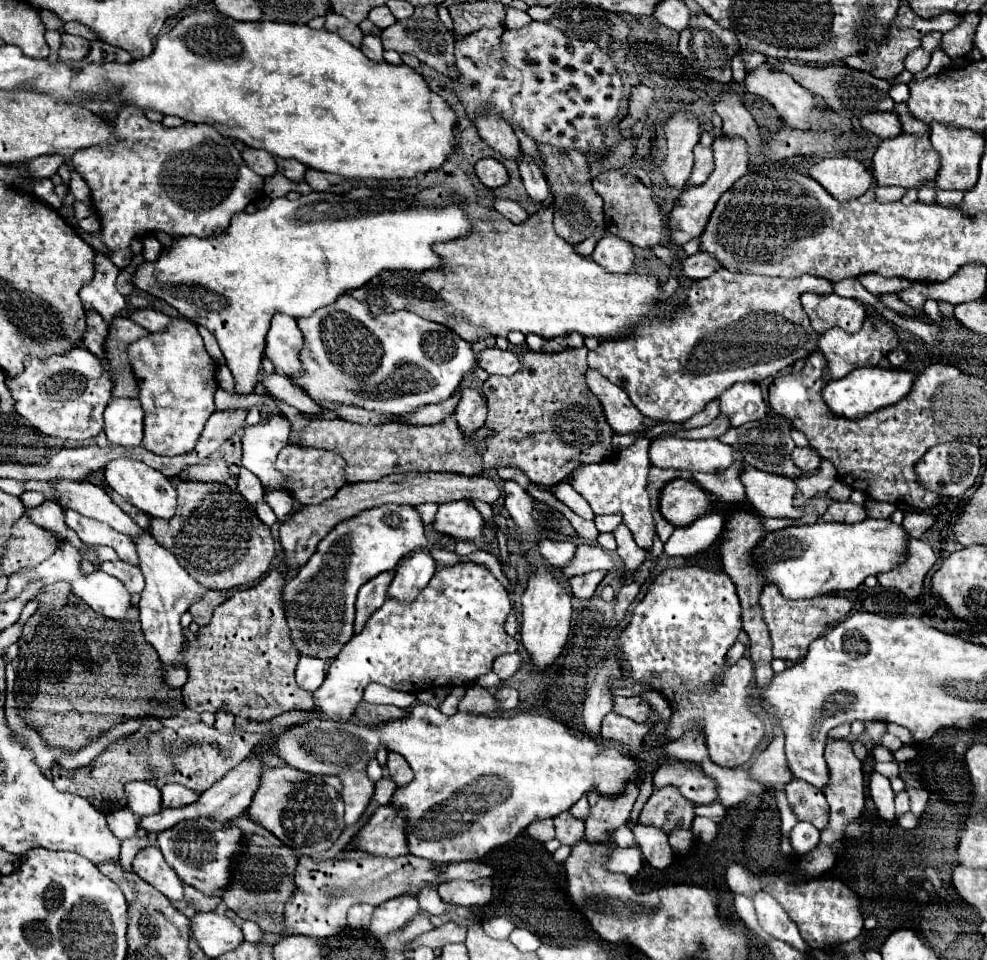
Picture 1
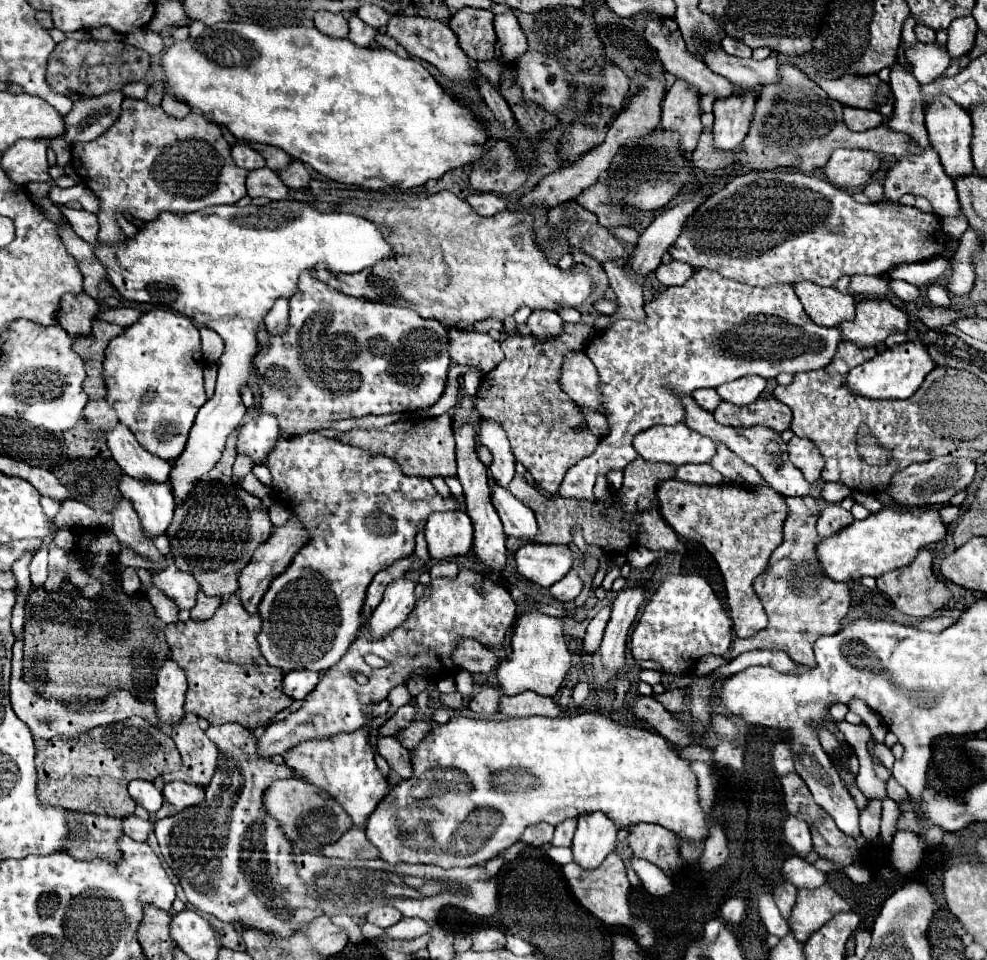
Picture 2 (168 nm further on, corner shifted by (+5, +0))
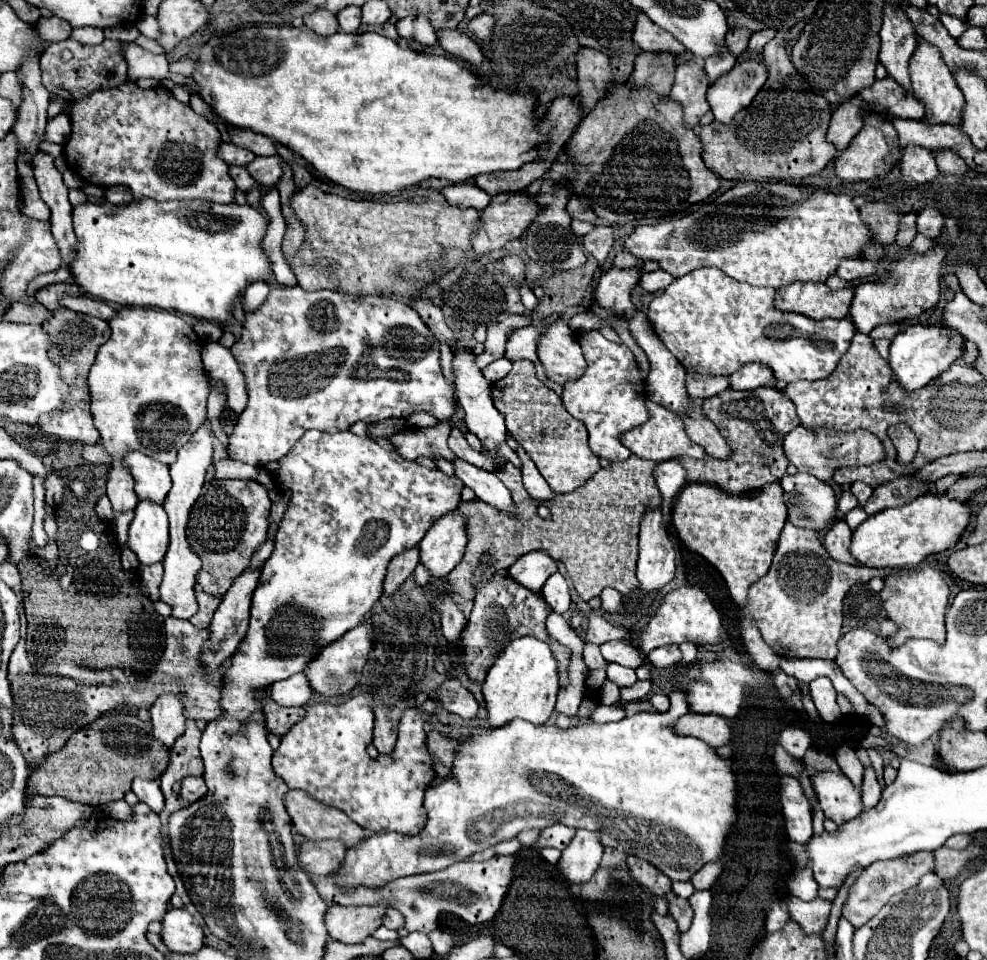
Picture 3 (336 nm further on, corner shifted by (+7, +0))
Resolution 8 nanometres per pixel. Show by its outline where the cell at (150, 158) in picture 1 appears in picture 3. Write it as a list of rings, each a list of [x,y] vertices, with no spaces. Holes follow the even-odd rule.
[[[122,83],[122,87],[94,91],[88,99],[76,101],[72,135],[64,145],[68,167],[96,187],[128,187],[134,201],[150,197],[232,203],[238,187],[230,179],[230,165],[218,157],[220,131],[176,101],[172,91],[166,91],[164,87],[140,89],[134,83]]]

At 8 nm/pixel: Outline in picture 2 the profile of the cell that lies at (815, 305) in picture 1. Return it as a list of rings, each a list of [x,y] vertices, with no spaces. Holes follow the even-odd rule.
[[[808,281],[796,283],[794,291],[798,299],[804,305],[804,311],[808,317],[814,319],[814,323],[824,327],[836,327],[842,321],[854,319],[854,307],[856,299],[852,295],[844,295],[834,287],[820,287]]]

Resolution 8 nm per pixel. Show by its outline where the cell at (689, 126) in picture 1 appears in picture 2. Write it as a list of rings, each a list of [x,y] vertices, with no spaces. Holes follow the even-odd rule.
[[[676,79],[668,89],[662,101],[662,127],[674,129],[680,133],[684,151],[694,151],[698,137],[702,133],[700,123],[700,93],[694,85],[688,85],[684,79]]]

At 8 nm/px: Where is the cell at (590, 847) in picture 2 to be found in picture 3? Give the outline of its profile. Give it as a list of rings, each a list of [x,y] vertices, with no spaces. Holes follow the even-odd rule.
[[[578,829],[576,837],[562,851],[562,859],[558,861],[560,873],[570,883],[586,883],[594,871],[600,867],[604,855],[604,845],[600,843],[600,831]]]

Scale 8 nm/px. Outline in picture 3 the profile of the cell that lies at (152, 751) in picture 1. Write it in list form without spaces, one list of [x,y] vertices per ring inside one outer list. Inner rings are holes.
[[[114,711],[98,717],[90,727],[82,727],[60,751],[46,755],[32,769],[26,791],[28,797],[60,795],[84,805],[106,805],[124,799],[136,775],[140,779],[156,779],[168,765],[170,749],[154,739],[150,721],[140,721],[132,713]]]

